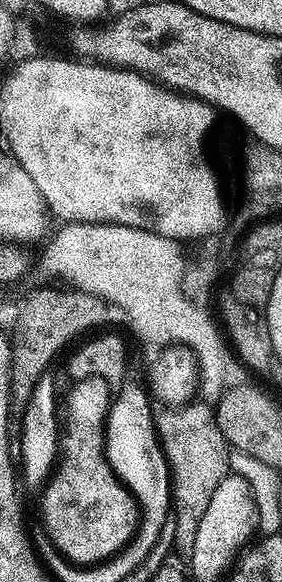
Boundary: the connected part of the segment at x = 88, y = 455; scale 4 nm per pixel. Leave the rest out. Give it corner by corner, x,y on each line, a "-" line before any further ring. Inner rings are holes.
93,376
91,379
76,381
71,387
73,387
71,395
67,398
67,418
65,414
65,421
61,426
61,445
57,455
57,465
41,490
41,493
43,493
43,522
47,525
48,536
55,541
54,549
62,554
64,558
75,564
98,564
110,558
118,550
122,550
131,541
135,534
135,529
139,527
139,505
136,504
133,495
128,492
127,487
123,485
123,481
115,475
107,459
107,413
111,407
113,397
111,386
102,378

